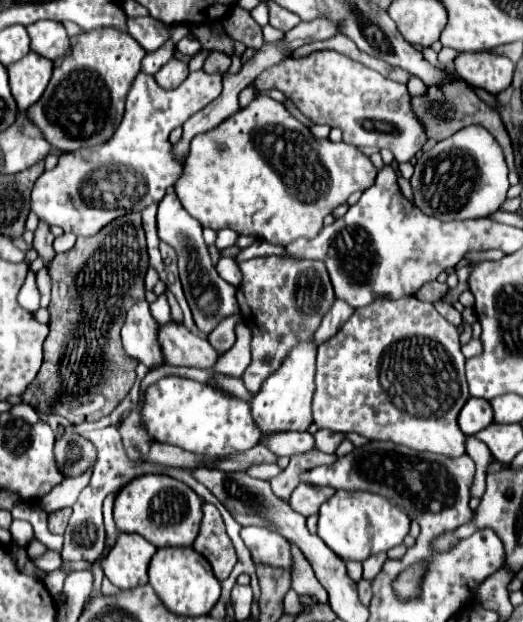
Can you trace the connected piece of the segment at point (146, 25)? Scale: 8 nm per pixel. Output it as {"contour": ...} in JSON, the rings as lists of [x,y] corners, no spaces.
{"contour":[[[128,17],[128,33],[146,51],[156,51],[170,39],[170,25],[164,25],[152,17]]]}

